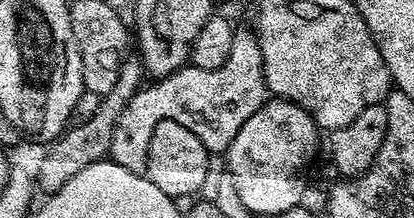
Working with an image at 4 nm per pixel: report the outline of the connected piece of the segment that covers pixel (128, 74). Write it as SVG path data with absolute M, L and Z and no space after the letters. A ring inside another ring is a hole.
M139 57L125 58L118 81L115 82L114 88L110 88L110 92L106 92L101 97L98 112L94 112L94 116L90 116L90 120L69 125L68 129L45 149L48 151L45 152L40 167L34 170L35 185L39 189L41 186L45 195L50 195L58 188L62 188L62 184L66 184L66 180L71 180L73 176L78 176L78 172L82 172L82 168L90 168L90 164L102 162L108 158L108 149L110 140L114 137L114 124L118 121L118 112L122 112L122 108L126 108L126 104L130 104L136 91L141 89L145 78L146 75L143 66L140 65Z

